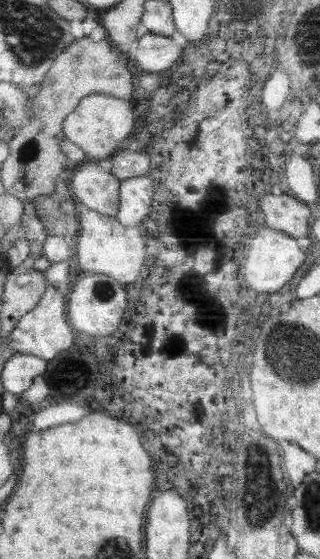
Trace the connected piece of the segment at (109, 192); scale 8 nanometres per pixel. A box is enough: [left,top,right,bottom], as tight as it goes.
[68,163,120,216]

